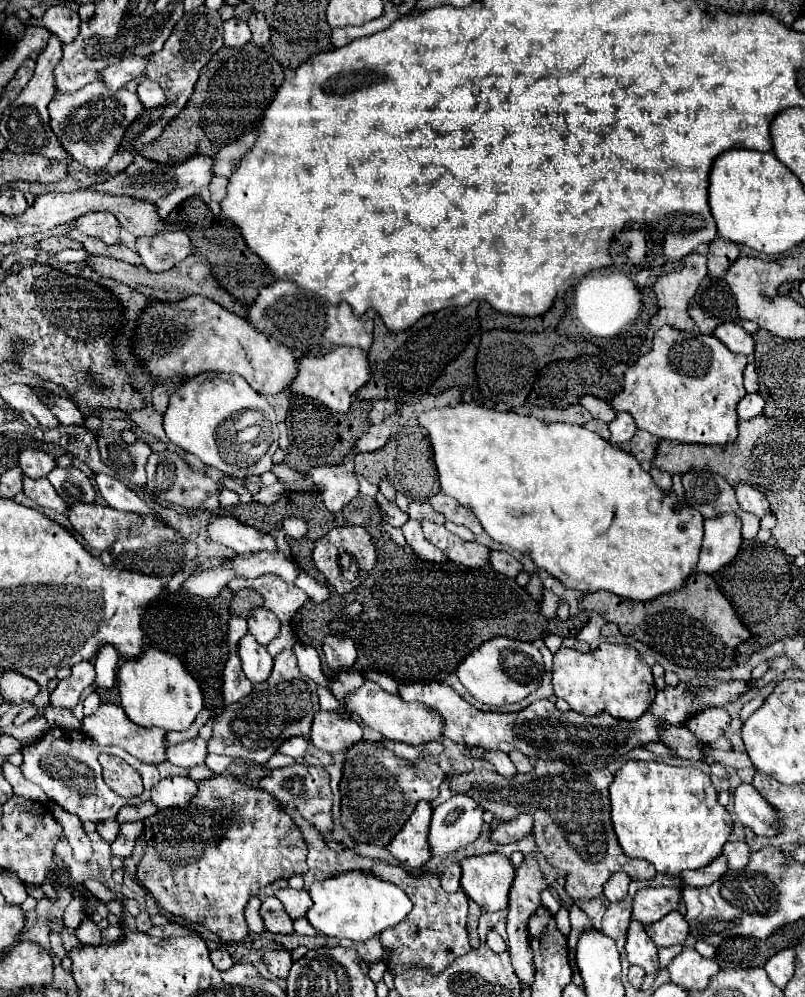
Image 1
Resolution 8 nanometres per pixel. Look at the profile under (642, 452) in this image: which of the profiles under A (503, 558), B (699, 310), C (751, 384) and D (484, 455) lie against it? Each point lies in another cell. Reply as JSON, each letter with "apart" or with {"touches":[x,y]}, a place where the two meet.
{"A":"apart","B":"apart","C":"apart","D":{"touches":[631,455]}}

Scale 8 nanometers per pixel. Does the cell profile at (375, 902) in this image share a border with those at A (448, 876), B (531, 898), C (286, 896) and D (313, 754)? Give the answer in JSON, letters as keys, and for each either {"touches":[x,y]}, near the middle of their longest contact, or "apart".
{"A":"apart","B":"apart","C":{"touches":[311,902]},"D":"apart"}

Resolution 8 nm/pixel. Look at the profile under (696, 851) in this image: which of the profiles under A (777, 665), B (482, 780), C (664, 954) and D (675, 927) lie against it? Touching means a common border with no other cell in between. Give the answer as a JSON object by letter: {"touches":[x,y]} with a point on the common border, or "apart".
{"A":"apart","B":{"touches":[616,834]},"C":"apart","D":"apart"}

